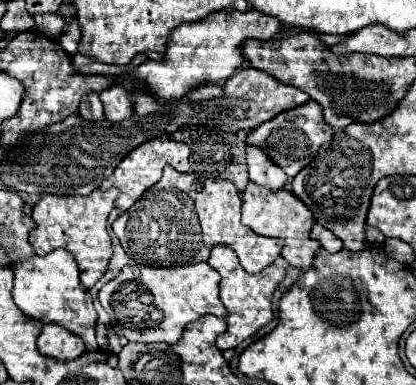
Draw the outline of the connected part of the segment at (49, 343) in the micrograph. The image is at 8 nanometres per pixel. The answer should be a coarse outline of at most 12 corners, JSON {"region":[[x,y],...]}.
{"region":[[53,322],[37,338],[41,354],[73,360],[85,352],[79,336]]}

